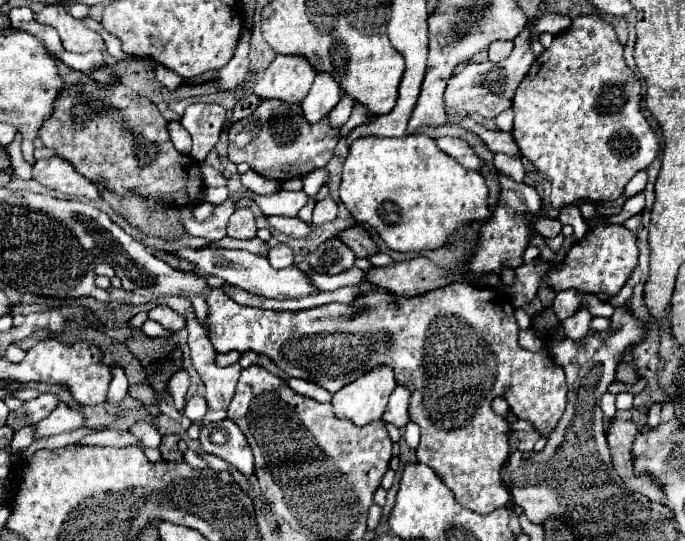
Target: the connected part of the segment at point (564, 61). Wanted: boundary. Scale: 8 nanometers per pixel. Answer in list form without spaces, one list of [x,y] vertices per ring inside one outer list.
[[[586,14],[586,16],[578,16],[572,20],[570,28],[556,34],[554,36],[554,42],[548,50],[544,50],[536,60],[534,64],[530,66],[530,72],[526,74],[526,78],[520,82],[518,90],[516,90],[516,96],[514,96],[514,130],[512,130],[512,136],[514,140],[518,142],[518,148],[522,152],[522,156],[526,156],[544,176],[548,176],[552,180],[552,196],[550,196],[550,202],[554,208],[562,208],[574,200],[580,200],[580,198],[590,198],[590,200],[616,200],[622,192],[624,192],[624,186],[626,182],[638,172],[638,170],[644,170],[650,166],[650,162],[656,158],[658,154],[658,148],[660,148],[660,140],[656,136],[656,132],[652,130],[652,126],[648,124],[646,116],[642,114],[642,84],[640,80],[636,78],[636,74],[626,66],[624,58],[622,58],[622,44],[618,42],[616,38],[616,32],[612,28],[612,24],[604,22],[598,14]]]

